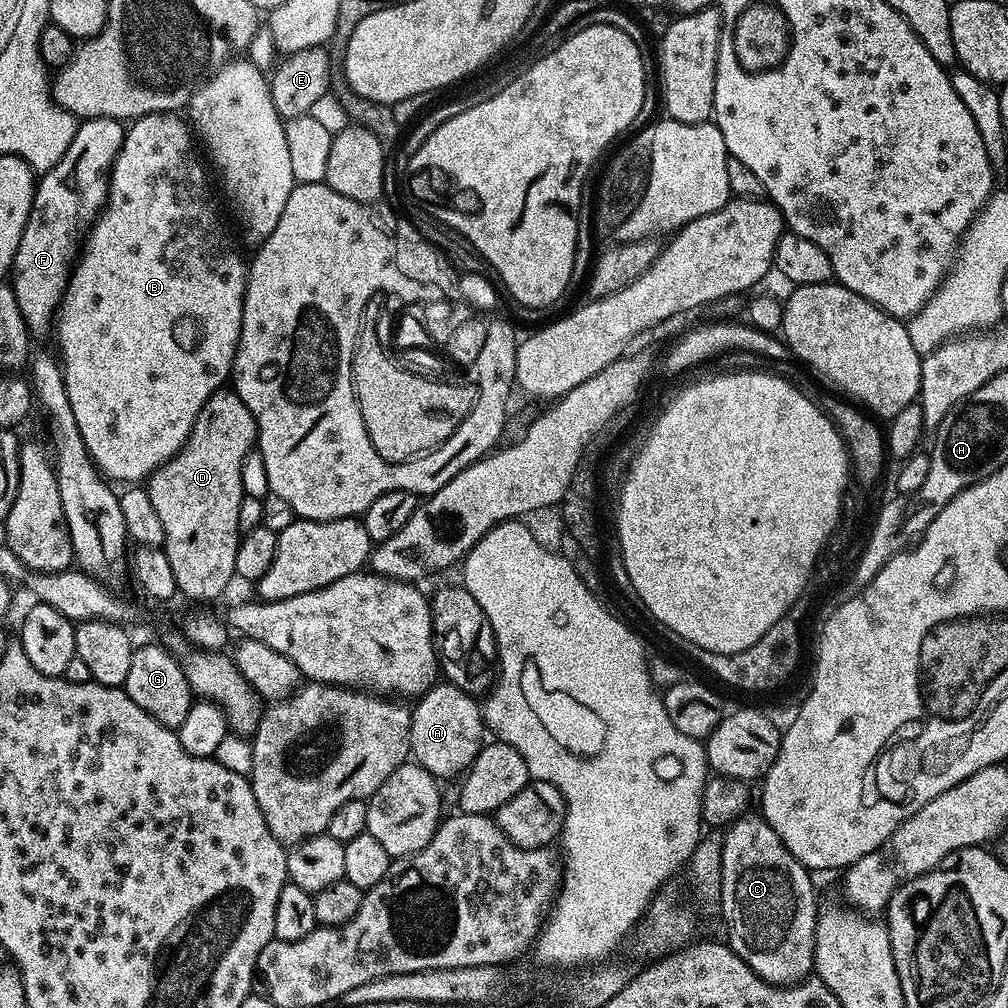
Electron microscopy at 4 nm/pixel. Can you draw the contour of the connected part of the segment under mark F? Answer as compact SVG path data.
M114 118L84 120L76 129L70 150L39 177L30 218L26 230L22 230L22 242L14 254L10 276L18 310L22 310L22 318L33 337L47 332L49 335L53 327L56 310L78 259L78 249L108 200L108 178L125 131L125 125Z

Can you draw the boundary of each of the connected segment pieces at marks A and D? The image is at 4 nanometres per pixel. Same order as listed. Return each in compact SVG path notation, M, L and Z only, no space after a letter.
M436 682L415 704L410 722L411 759L441 781L466 773L486 743L484 713L477 697L453 684Z
M235 390L218 391L206 402L206 406L202 406L194 422L194 430L180 453L167 460L146 481L150 502L154 502L166 530L162 550L170 562L170 570L174 570L176 590L181 597L184 595L188 600L216 600L236 576L234 554L238 554L242 535L238 526L238 506L246 494L244 459L251 448L253 451L256 443L256 423L250 410L246 410L242 398L238 398Z

